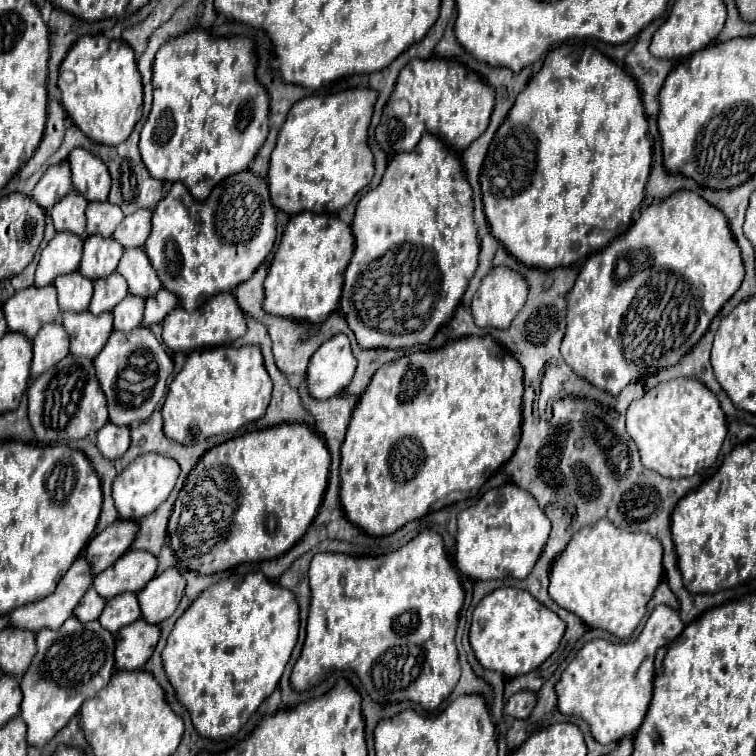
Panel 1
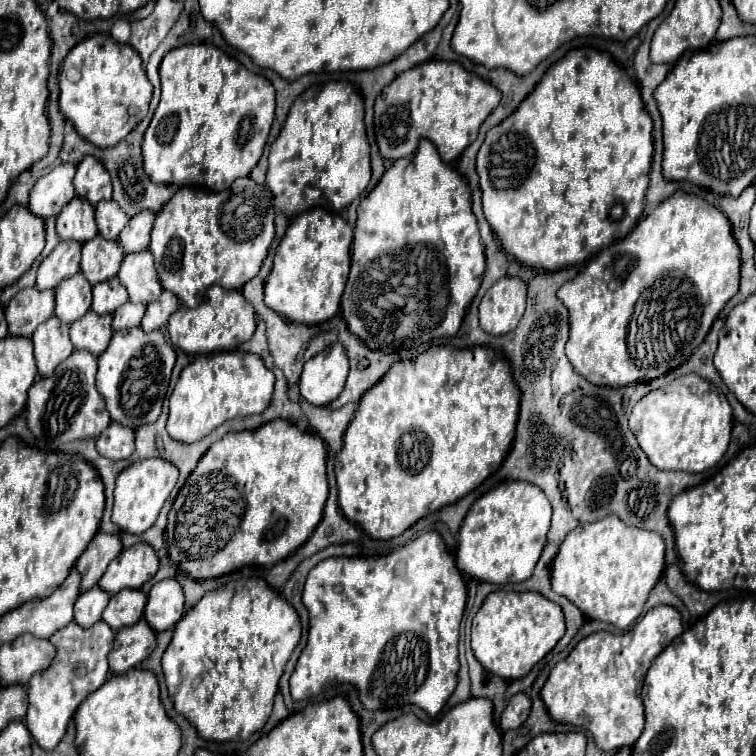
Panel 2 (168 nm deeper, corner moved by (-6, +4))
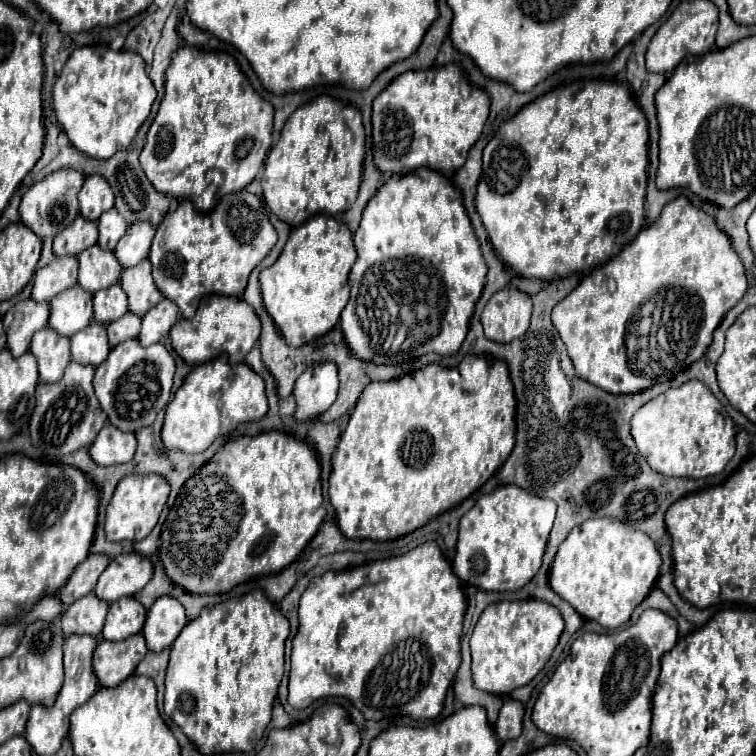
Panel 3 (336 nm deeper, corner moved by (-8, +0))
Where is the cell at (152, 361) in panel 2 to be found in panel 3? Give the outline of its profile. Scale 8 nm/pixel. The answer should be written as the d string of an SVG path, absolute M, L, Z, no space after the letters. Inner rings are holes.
M126 340L124 344L112 348L108 358L96 368L94 390L112 426L122 432L136 432L138 428L150 426L156 414L168 404L172 394L172 376L174 358L168 354L164 344L144 348L138 340Z

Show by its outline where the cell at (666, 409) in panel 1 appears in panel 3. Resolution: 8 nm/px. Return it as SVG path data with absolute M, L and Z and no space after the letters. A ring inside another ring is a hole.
M700 380L670 388L632 416L632 438L640 454L648 460L652 470L674 478L706 478L720 474L734 456L734 436L734 422L726 420L722 404Z

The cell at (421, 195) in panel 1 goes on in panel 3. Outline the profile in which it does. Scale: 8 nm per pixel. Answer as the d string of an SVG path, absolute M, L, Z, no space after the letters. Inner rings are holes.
M418 168L414 172L408 172L404 176L390 176L388 182L376 192L376 196L368 202L360 226L354 232L354 246L356 246L356 262L350 270L350 300L346 304L346 308L340 314L340 328L344 334L344 340L348 344L348 350L352 356L356 356L362 362L374 362L374 364L406 364L406 362L414 362L416 358L428 354L428 352L436 352L442 356L452 356L460 350L466 332L468 332L468 324L474 312L474 306L482 294L482 286L484 286L484 278L486 278L486 264L474 234L474 228L470 224L470 218L464 210L462 204L462 192L444 176L440 176L440 172L432 172L428 168Z

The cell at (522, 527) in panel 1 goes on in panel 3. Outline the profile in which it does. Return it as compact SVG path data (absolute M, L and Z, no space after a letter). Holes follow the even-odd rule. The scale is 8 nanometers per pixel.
M500 486L490 494L482 494L476 504L460 518L458 524L458 542L456 542L456 556L452 562L454 574L480 590L486 592L506 592L506 590L518 590L528 580L536 576L542 564L542 554L548 542L548 534L552 530L556 516L556 502L532 496L524 492L520 486Z

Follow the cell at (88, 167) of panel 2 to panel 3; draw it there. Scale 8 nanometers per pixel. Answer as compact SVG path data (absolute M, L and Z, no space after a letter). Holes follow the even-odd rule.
M88 176L80 190L80 214L86 220L98 220L102 212L114 208L114 196L110 184L102 176Z

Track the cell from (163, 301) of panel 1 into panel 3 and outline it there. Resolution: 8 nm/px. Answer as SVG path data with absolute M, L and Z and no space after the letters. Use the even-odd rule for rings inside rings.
M162 298L152 310L148 310L144 314L138 342L142 346L162 342L168 336L170 328L176 324L176 320L178 320L176 304L172 304L172 300L168 300L168 298Z

